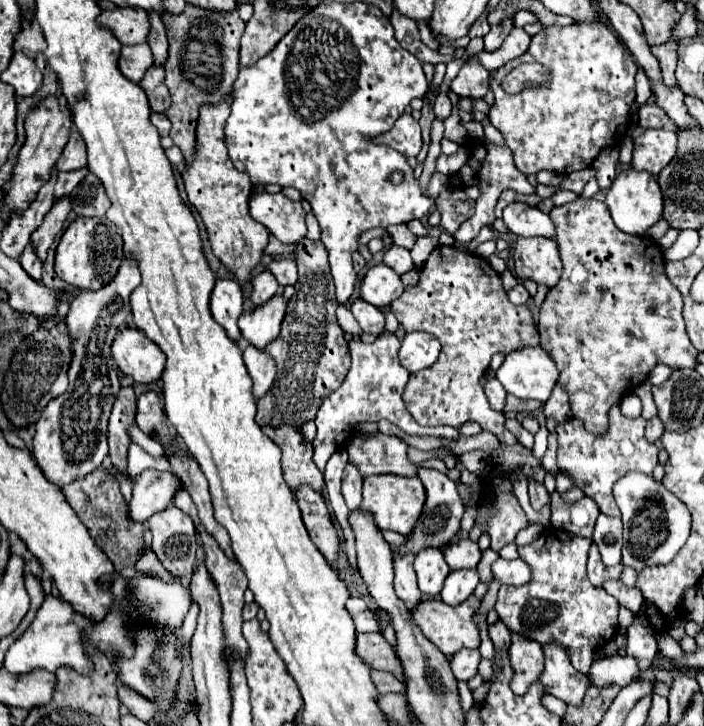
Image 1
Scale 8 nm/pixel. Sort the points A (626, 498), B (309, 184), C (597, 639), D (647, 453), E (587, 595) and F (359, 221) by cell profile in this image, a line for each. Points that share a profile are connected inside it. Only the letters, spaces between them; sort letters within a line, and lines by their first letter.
A
B F
C E
D

